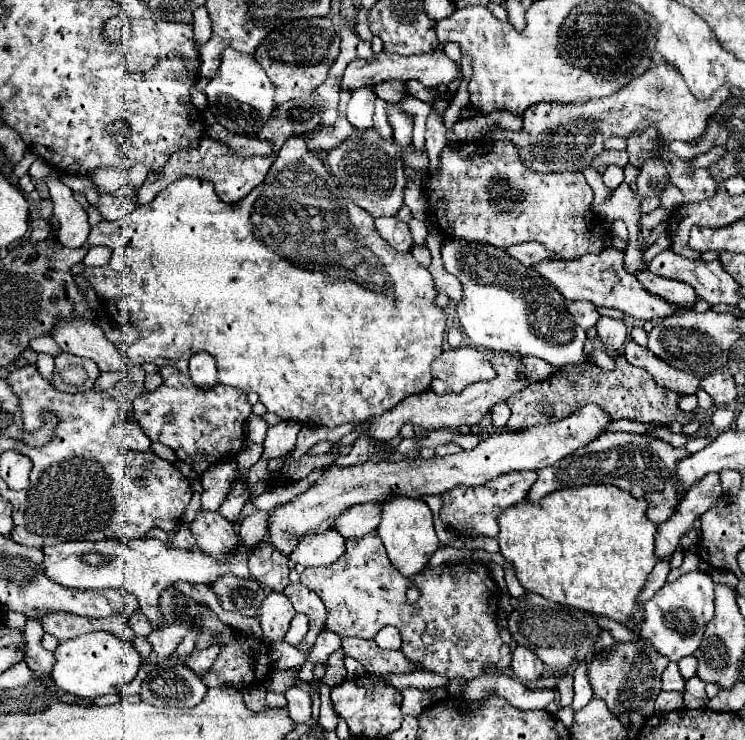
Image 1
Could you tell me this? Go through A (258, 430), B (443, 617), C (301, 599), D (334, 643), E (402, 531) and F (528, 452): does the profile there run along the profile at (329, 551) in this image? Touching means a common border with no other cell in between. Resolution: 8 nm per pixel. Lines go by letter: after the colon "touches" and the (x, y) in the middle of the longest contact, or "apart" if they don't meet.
A: apart
B: touches (333, 561)
C: apart
D: apart
E: apart
F: touches (305, 535)

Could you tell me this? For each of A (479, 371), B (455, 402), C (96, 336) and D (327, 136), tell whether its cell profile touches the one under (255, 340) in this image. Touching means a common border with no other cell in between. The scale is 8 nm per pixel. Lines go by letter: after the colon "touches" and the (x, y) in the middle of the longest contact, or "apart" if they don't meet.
A: touches (430, 369)
B: touches (396, 404)
C: touches (121, 352)
D: touches (304, 142)

